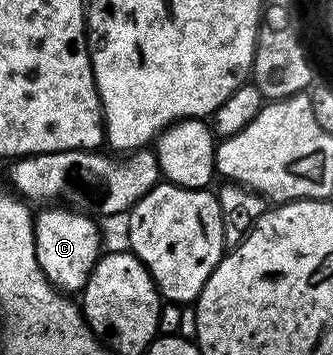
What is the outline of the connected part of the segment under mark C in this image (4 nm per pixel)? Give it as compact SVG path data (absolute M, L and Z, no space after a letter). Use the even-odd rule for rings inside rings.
M46 206L34 219L34 257L43 274L55 288L66 294L78 294L85 288L90 271L94 269L102 244L102 236L90 216L73 212L70 206Z

